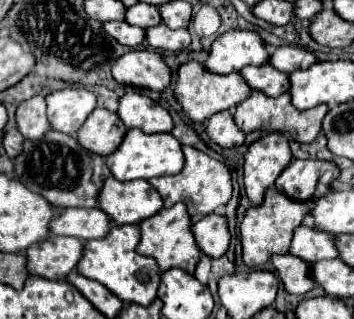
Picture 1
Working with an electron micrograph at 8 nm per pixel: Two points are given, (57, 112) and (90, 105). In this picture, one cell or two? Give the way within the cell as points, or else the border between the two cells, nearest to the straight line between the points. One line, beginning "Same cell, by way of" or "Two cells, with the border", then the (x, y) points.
Same cell, by way of (73, 108)

